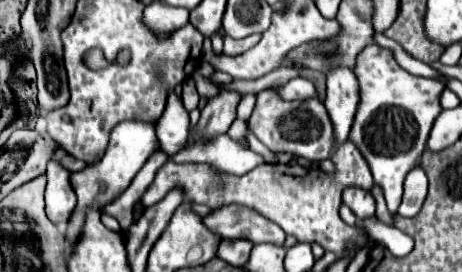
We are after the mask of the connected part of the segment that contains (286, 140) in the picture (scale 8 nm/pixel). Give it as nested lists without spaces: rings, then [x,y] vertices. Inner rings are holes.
[[[264,90],[258,94],[248,126],[272,152],[286,152],[308,162],[322,162],[332,152],[332,124],[324,104],[318,98],[286,102],[274,90]]]

